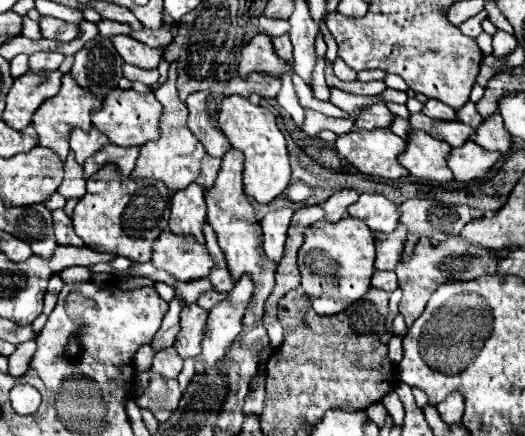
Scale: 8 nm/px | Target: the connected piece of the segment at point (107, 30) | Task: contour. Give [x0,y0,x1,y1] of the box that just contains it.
[98,18,132,38]

